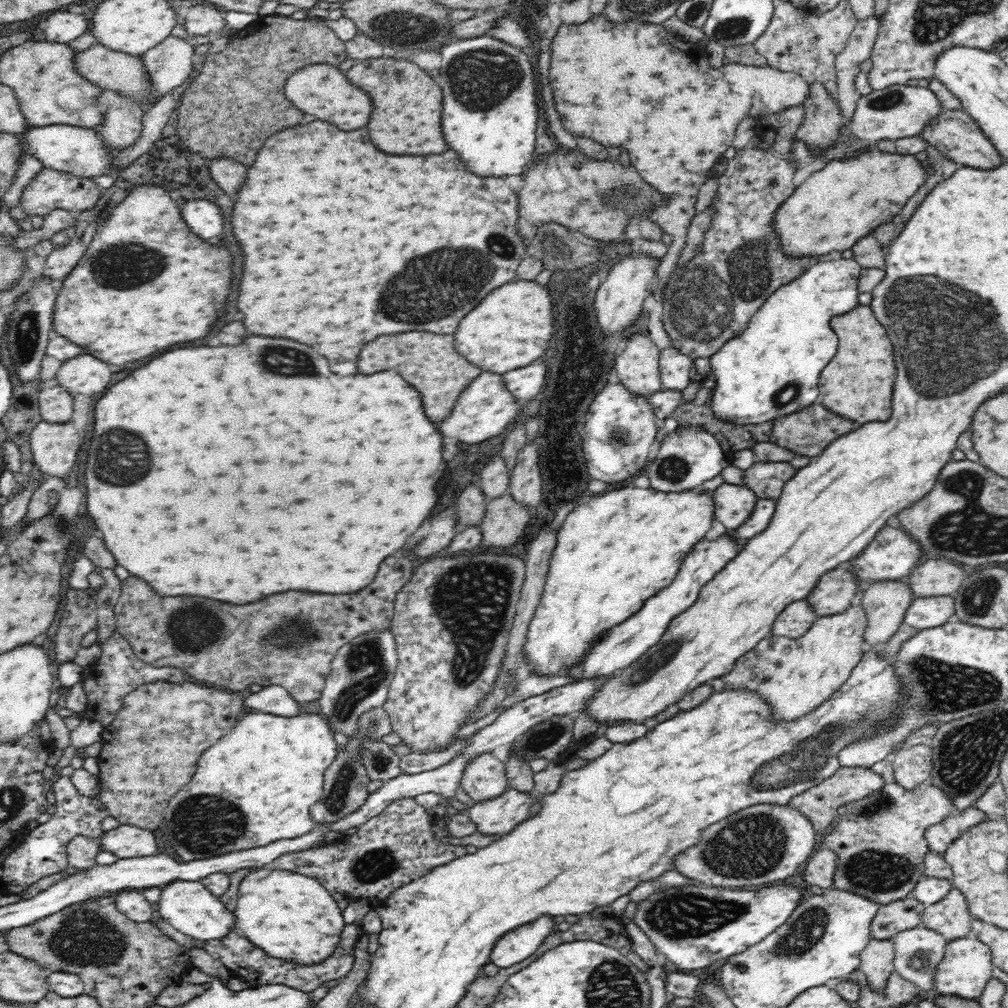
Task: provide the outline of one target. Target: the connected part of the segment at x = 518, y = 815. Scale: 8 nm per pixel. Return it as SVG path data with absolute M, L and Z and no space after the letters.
M509 788L498 798L476 803L469 808L469 817L476 825L476 832L500 838L510 834L530 817L530 804L540 800L541 796L536 792L520 793Z

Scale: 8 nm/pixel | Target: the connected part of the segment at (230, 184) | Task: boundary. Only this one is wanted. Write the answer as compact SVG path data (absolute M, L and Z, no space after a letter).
M222 157L220 159L212 159L210 162L210 174L214 178L214 182L226 192L226 194L234 194L240 190L240 186L244 184L248 170L246 166L242 166L240 161Z

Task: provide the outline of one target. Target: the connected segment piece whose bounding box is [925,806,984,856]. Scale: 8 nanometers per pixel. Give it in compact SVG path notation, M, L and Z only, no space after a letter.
M975 806L950 815L925 832L929 850L944 856L950 844L959 839L970 827L976 826L982 821L984 821L984 813Z

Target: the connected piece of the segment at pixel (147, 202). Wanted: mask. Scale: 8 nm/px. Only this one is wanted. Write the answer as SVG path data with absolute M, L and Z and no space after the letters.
M138 185L124 197L124 200L116 201L116 206L109 209L109 217L101 227L97 228L89 249L84 253L74 270L63 280L63 288L57 293L55 311L53 312L53 328L56 328L58 334L66 336L70 342L82 346L88 354L92 354L108 364L128 364L128 362L136 362L140 358L152 356L156 352L168 350L170 346L204 338L212 330L214 322L220 318L220 310L224 308L224 304L228 300L228 286L232 288L232 256L230 256L230 252L222 246L220 248L210 246L208 242L204 242L202 238L192 234L192 230L182 220L180 208L176 206L176 202L168 196L168 192L164 188Z

